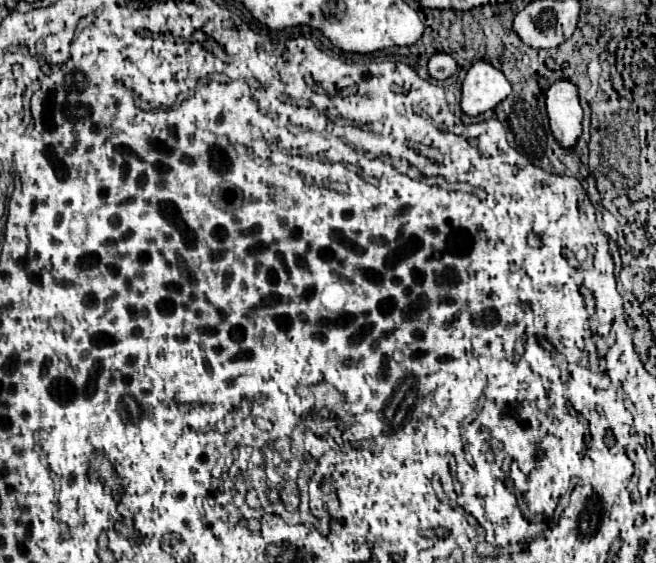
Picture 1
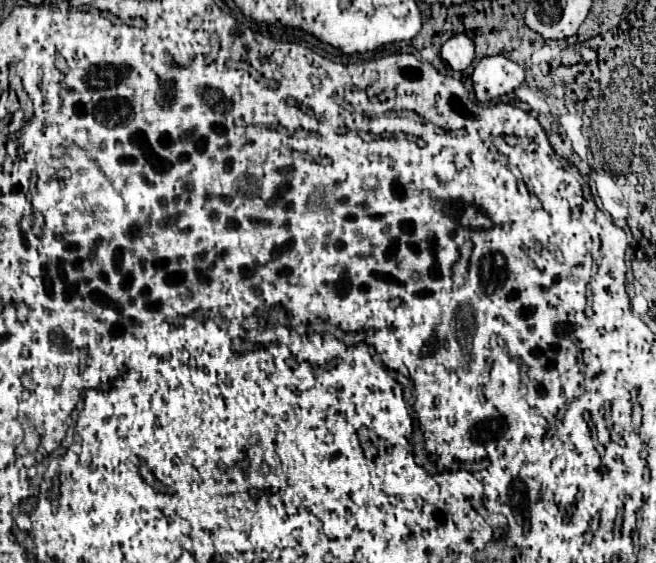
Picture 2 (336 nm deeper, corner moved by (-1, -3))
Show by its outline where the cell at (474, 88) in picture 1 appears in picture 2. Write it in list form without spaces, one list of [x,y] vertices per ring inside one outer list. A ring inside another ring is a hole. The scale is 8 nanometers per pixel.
[[[505,56],[481,58],[471,74],[475,96],[479,102],[489,102],[513,92],[515,88],[519,88],[523,78],[523,68]]]

